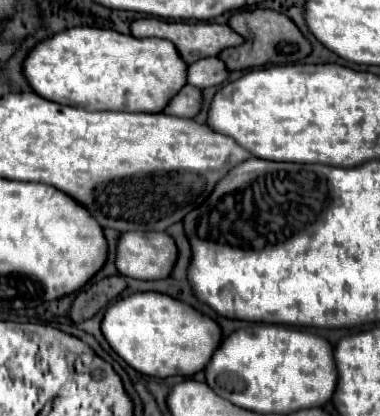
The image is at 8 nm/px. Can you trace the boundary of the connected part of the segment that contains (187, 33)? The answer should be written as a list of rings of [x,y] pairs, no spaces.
[[[141,18],[141,20],[135,20],[131,24],[131,34],[135,38],[155,36],[155,38],[171,40],[177,46],[181,58],[187,64],[197,62],[201,58],[217,56],[217,54],[221,54],[221,50],[231,48],[231,46],[239,46],[239,44],[245,42],[245,38],[239,36],[235,30],[231,30],[227,24],[213,24],[213,22],[169,22],[169,20],[161,20],[161,18]]]

